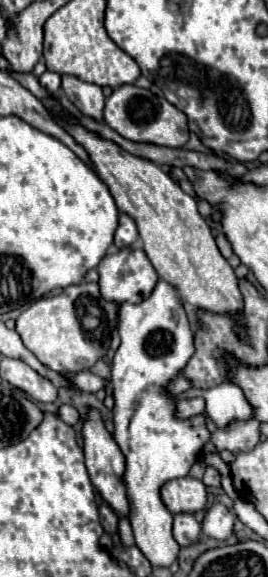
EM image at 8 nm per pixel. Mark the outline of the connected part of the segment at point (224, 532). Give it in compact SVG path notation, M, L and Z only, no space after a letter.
M213 504L207 512L201 528L211 538L227 540L233 534L233 524L235 524L235 514L223 504Z

